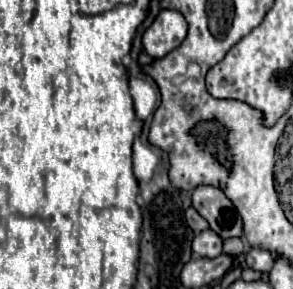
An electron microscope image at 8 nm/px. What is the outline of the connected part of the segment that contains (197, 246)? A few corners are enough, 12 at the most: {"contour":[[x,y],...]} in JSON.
{"contour":[[208,228],[194,238],[192,250],[204,258],[222,252],[222,238]]}

